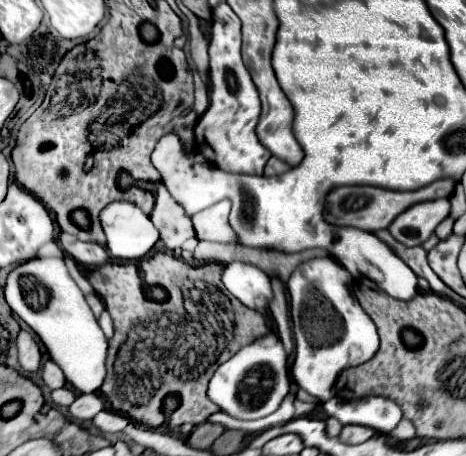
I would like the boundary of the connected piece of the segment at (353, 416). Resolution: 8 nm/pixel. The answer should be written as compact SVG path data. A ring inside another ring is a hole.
M332 397L322 407L330 417L336 417L344 425L366 425L378 433L390 433L402 419L400 407L388 397L362 397L352 401Z

